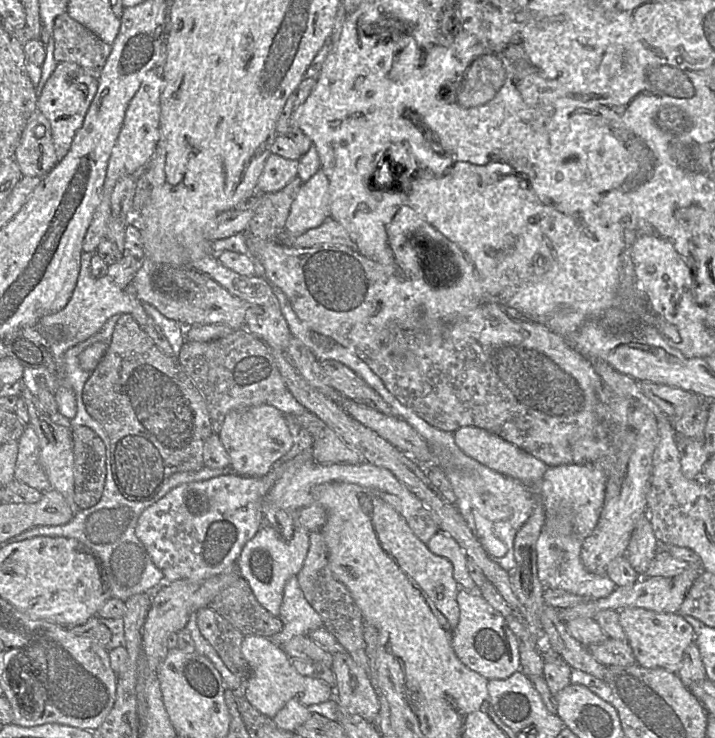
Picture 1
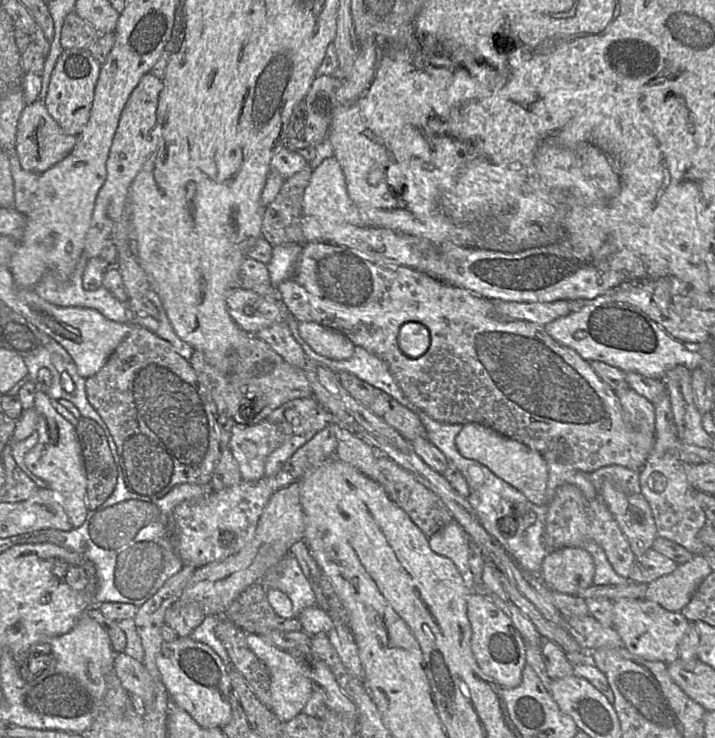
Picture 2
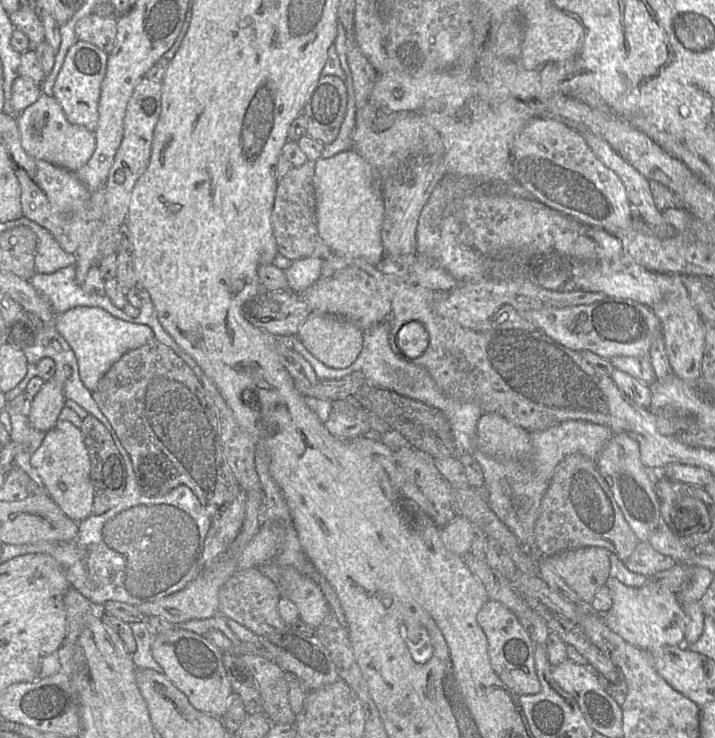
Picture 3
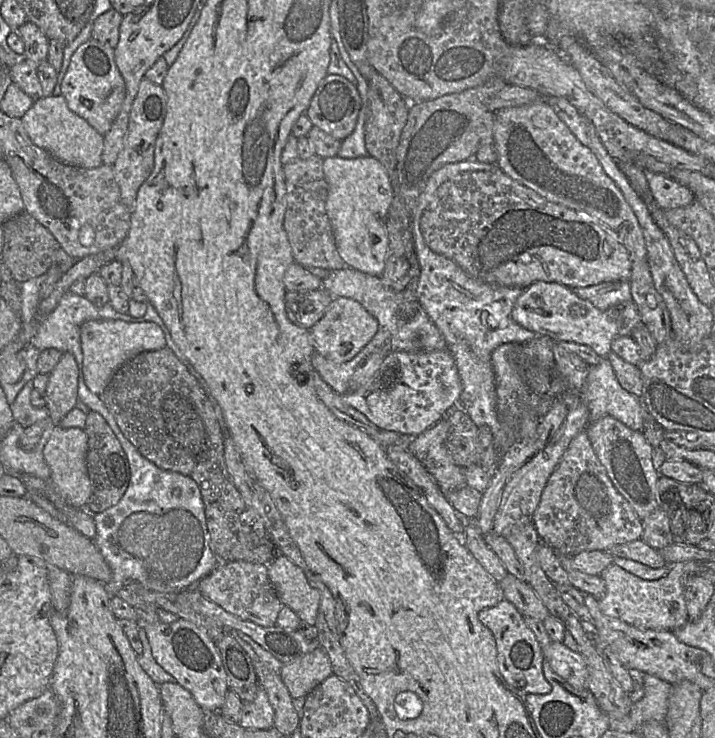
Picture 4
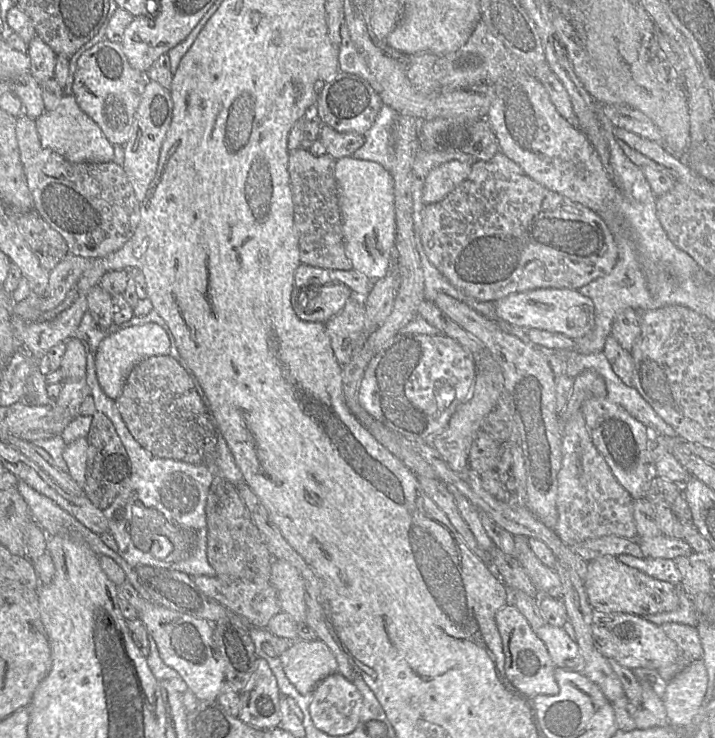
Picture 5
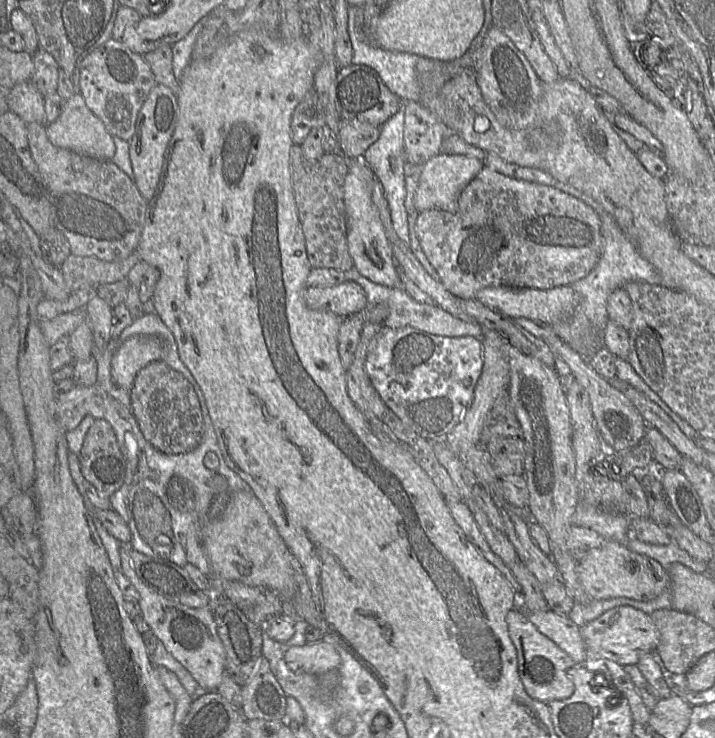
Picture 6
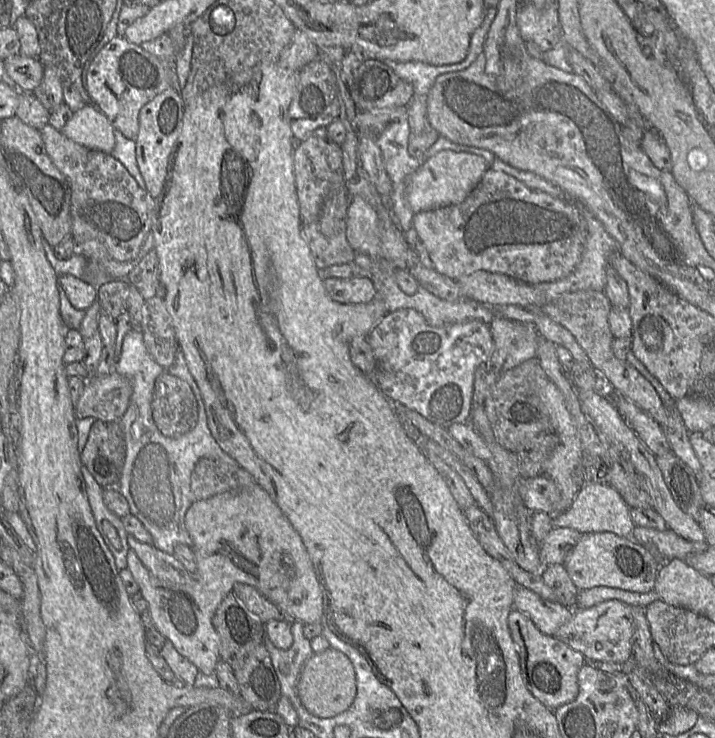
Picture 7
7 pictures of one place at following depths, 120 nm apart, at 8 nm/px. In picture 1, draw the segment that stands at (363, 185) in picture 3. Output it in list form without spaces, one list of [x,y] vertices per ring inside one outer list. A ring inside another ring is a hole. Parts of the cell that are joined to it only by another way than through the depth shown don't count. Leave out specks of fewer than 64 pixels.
[[[319,169],[303,183],[285,223],[287,236],[299,236],[324,223],[329,214],[329,180]]]

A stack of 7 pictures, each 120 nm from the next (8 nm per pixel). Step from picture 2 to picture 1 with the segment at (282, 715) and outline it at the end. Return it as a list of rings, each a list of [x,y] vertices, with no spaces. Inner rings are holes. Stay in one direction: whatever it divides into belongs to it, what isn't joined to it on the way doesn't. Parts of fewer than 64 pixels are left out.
[[[244,636],[241,652],[250,667],[250,675],[243,682],[243,695],[266,716],[273,718],[291,699],[309,706],[326,702],[335,696],[335,687],[322,680],[299,674],[282,646],[274,644],[268,637]]]

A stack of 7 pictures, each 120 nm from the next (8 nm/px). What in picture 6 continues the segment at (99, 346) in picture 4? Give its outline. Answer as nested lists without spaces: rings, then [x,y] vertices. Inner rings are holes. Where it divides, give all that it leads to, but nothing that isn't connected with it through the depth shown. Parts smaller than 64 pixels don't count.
[[[134,336],[115,351],[111,360],[111,377],[114,384],[130,390],[138,372],[147,364],[161,359],[162,342],[155,336]]]

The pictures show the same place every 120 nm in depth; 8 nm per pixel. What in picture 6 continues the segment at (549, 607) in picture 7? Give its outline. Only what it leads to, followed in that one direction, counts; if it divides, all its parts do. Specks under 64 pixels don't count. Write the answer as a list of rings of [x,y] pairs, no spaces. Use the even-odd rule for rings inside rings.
[[[522,607],[520,610],[525,612],[541,634],[566,652],[576,665],[583,665],[586,659],[585,644],[580,635],[580,628],[568,616],[558,615],[550,609],[528,612]]]

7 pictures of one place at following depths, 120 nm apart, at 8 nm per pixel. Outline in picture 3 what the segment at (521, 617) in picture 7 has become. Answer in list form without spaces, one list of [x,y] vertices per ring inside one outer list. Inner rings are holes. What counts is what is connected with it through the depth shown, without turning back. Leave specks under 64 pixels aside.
[[[489,599],[476,619],[487,637],[491,667],[503,683],[519,696],[539,693],[541,684],[535,669],[534,645],[519,618],[502,603]]]

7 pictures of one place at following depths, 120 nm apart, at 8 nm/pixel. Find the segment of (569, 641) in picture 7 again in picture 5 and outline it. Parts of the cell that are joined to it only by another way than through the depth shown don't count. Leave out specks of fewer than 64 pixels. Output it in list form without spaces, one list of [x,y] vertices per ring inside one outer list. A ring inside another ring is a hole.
[[[593,610],[592,635],[599,652],[629,669],[659,670],[679,662],[680,648],[667,636],[663,628],[644,617],[628,613],[605,613]]]

